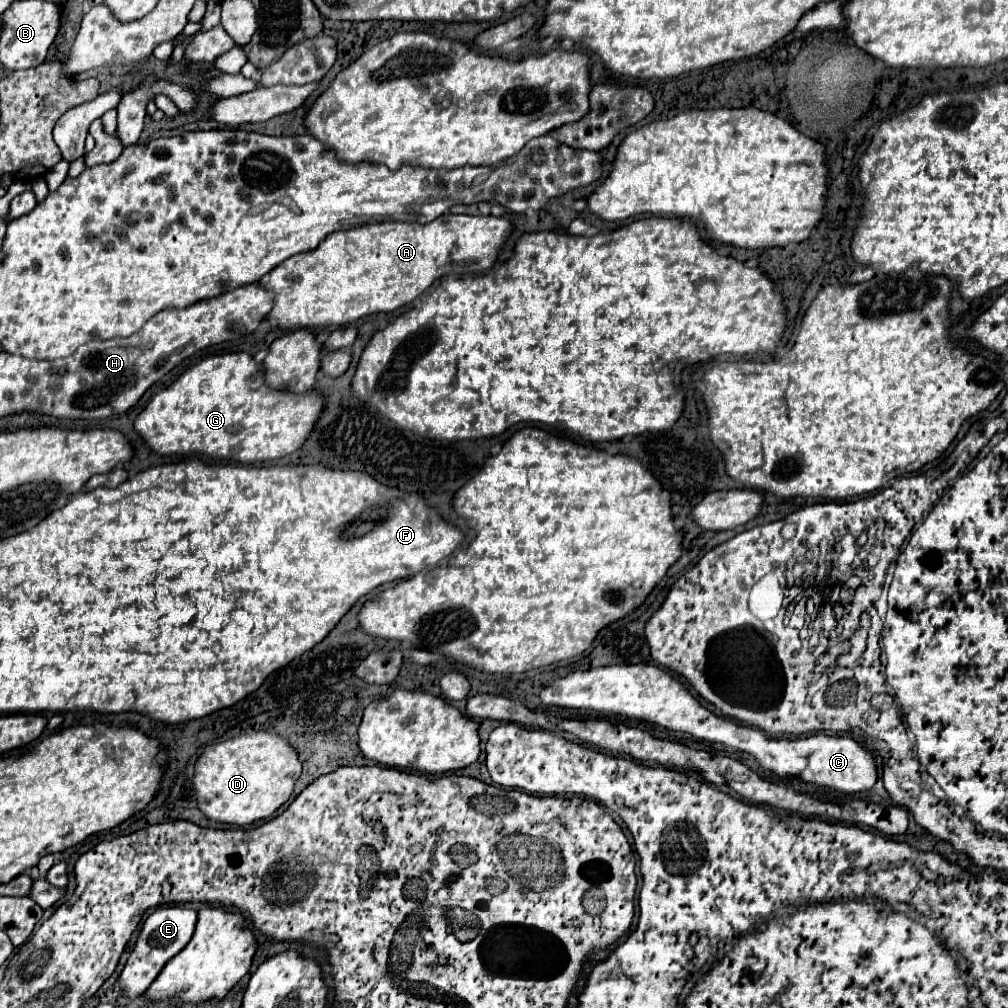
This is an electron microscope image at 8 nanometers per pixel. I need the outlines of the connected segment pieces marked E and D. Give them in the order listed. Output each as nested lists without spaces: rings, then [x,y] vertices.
[[[187,906],[157,908],[155,912],[151,912],[147,916],[147,920],[143,922],[143,928],[139,932],[139,938],[135,942],[135,948],[129,954],[129,960],[127,960],[121,976],[119,976],[121,990],[123,990],[125,996],[135,998],[151,986],[151,982],[159,976],[163,966],[187,946],[187,942],[193,936],[195,922],[197,922],[197,912],[193,908],[187,908]]]
[[[249,732],[233,740],[207,746],[195,768],[195,792],[199,810],[223,824],[249,826],[269,818],[291,796],[297,778],[301,776],[299,754],[289,742],[271,732]]]

